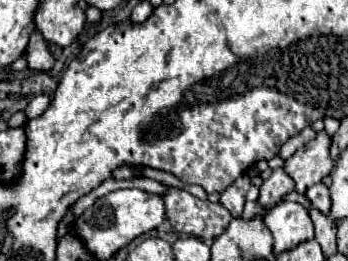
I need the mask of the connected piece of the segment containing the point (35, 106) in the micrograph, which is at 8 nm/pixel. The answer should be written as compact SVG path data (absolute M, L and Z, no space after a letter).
M35 96L35 98L27 104L27 108L23 110L23 112L25 112L25 118L31 120L31 118L41 116L41 114L47 110L47 106L49 106L49 96Z

